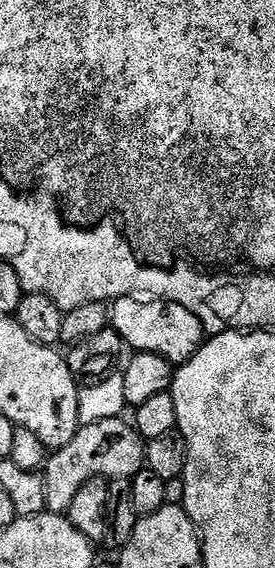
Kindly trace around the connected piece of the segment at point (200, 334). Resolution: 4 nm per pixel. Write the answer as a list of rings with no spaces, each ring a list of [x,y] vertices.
[[[137,297],[118,299],[111,307],[111,327],[134,352],[143,355],[156,355],[170,365],[186,363],[206,342],[205,326],[187,309],[177,303],[142,301]]]

